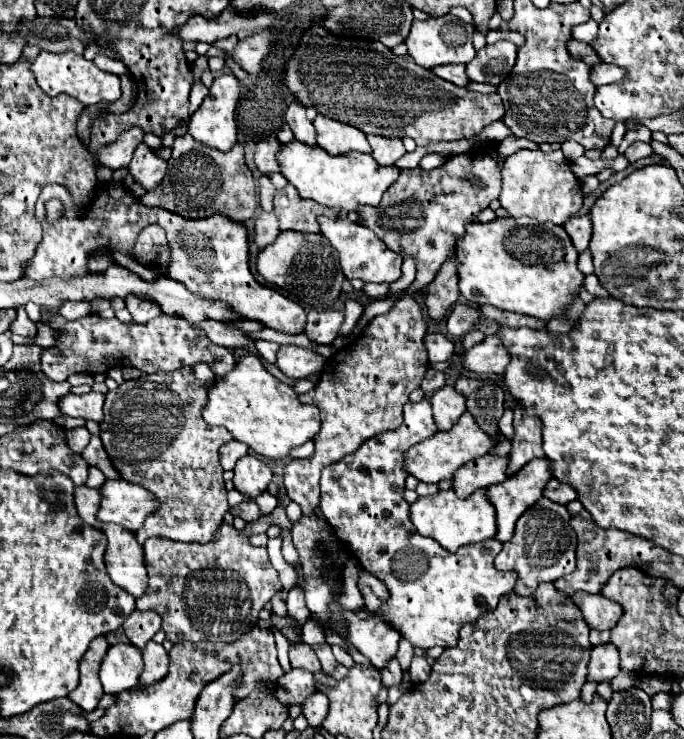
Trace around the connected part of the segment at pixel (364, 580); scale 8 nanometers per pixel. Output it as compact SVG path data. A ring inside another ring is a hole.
M361 570L359 572L359 580L357 580L357 586L363 594L363 600L365 600L365 606L375 612L381 608L381 604L387 600L387 588L381 580L377 580L375 576L371 576L369 572Z

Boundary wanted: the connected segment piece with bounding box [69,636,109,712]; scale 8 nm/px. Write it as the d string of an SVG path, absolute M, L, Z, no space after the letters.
M97 636L81 658L79 686L69 694L69 700L75 702L85 712L97 710L97 704L103 696L103 688L99 684L99 664L101 664L101 660L103 660L101 656L105 656L107 648L109 648L107 640L103 636Z

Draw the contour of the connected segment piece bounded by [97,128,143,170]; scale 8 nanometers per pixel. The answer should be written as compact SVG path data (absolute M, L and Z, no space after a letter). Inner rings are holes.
M129 128L115 142L97 150L97 162L105 168L119 170L129 164L131 154L141 144L141 140L143 140L143 132L139 132L139 128Z

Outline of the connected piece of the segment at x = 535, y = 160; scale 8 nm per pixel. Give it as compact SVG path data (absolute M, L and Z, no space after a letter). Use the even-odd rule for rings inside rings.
M519 150L505 158L501 170L499 202L513 218L529 216L537 222L553 222L563 226L583 206L583 192L571 170L571 162L563 156L561 150Z

